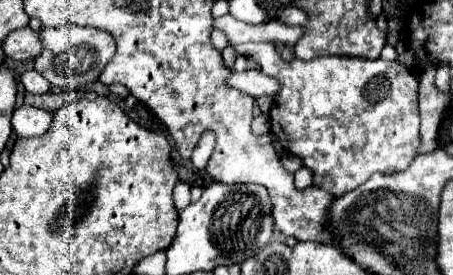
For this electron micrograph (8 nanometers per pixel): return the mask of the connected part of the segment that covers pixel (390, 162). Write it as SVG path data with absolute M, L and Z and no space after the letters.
M245 44L241 54L257 58L259 68L275 76L281 82L281 92L269 112L271 132L281 142L283 150L299 156L303 164L313 172L315 186L329 190L333 196L343 196L349 190L361 186L371 174L393 174L407 170L421 146L419 134L419 110L417 110L417 76L401 62L367 60L355 56L319 56L313 60L283 62L273 44Z

